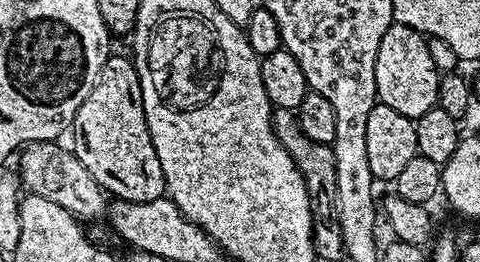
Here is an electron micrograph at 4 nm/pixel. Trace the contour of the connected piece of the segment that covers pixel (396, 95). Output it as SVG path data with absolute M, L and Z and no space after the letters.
M393 24L380 39L380 51L376 55L376 87L381 104L400 111L400 115L416 119L424 111L438 104L437 89L440 74L432 63L427 38L416 29L406 25Z

